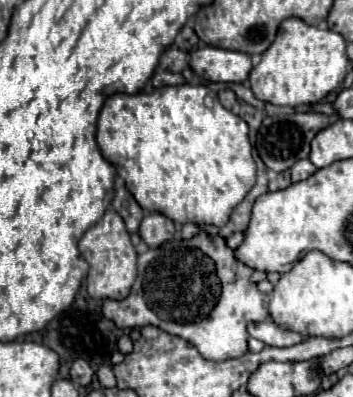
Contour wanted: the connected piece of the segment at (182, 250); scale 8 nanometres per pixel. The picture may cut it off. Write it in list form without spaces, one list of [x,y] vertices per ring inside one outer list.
[[[200,231],[188,241],[172,239],[166,245],[148,249],[138,255],[138,277],[130,289],[130,295],[122,301],[104,299],[102,313],[122,329],[140,329],[146,325],[156,325],[166,333],[180,335],[192,345],[196,345],[202,357],[210,361],[240,357],[248,351],[248,325],[268,319],[270,295],[258,291],[256,283],[252,281],[252,273],[254,269],[238,261],[234,249],[226,245],[224,237]]]

